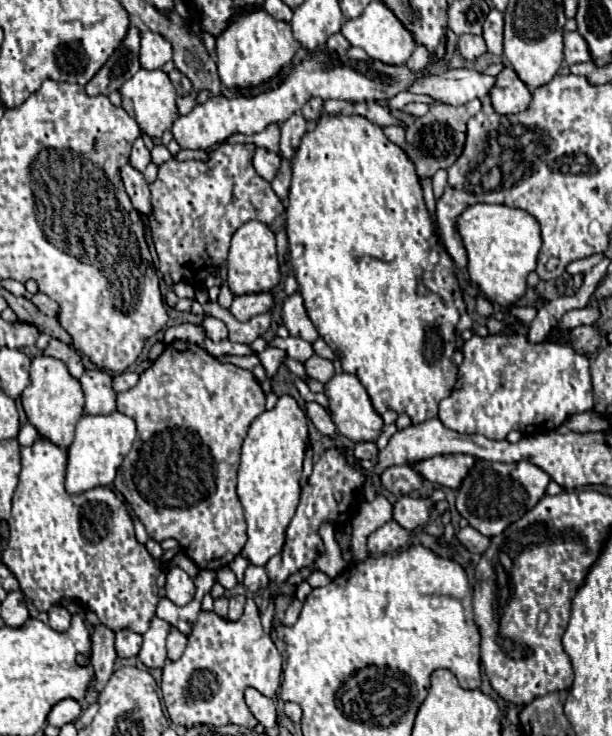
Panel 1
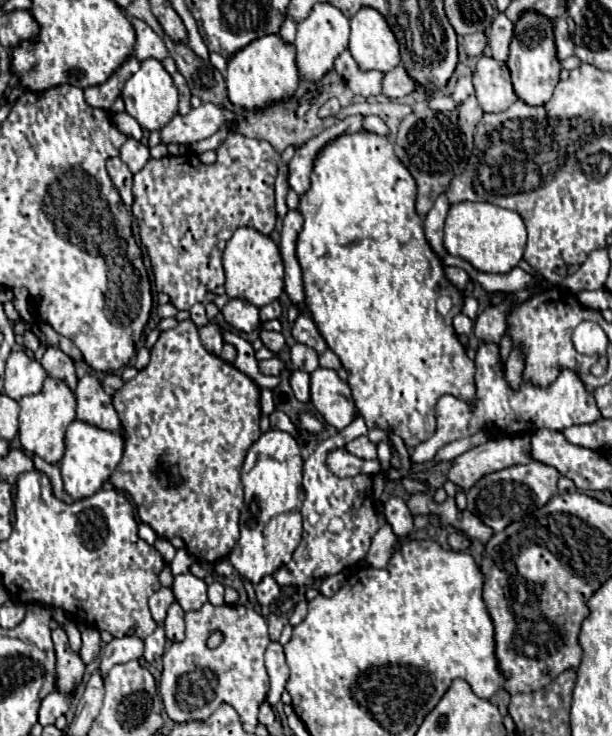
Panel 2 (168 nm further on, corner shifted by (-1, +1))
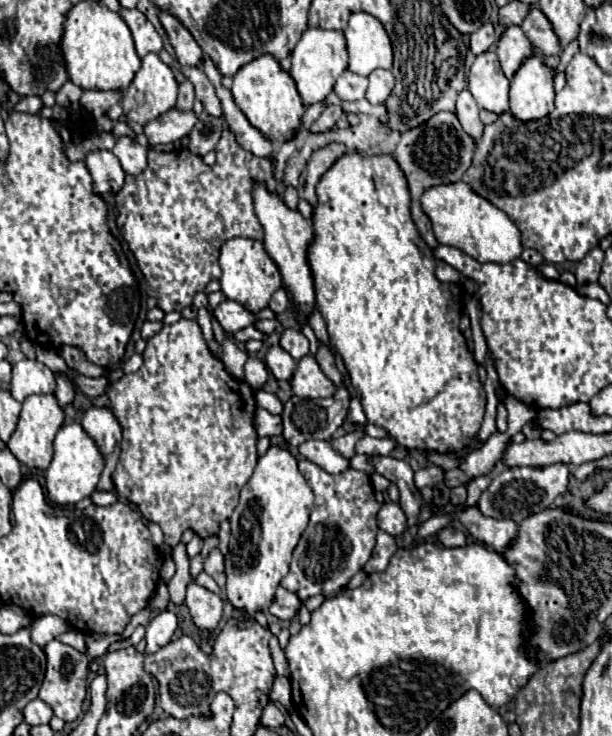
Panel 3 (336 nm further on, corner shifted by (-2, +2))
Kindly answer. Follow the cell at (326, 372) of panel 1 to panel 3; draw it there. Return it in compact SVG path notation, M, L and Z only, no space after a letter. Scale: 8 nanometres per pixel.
M286 330L280 338L280 346L294 358L300 360L304 356L310 356L310 344L306 336L300 330Z

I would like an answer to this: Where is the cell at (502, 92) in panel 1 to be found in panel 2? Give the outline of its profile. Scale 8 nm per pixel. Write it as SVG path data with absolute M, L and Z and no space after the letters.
M479 57L473 71L473 87L485 113L501 113L517 101L507 65L491 57Z

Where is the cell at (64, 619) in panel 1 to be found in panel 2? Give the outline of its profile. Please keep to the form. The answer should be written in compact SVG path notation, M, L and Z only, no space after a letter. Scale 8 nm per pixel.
M57 627L53 631L53 645L55 645L55 657L57 657L57 679L55 679L55 687L59 693L73 693L73 689L83 681L83 673L85 673L85 663L81 661L81 657L69 647L67 635L61 627Z

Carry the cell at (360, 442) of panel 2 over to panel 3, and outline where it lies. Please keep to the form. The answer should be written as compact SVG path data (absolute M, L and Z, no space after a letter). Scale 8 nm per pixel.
M356 430L356 432L346 432L346 434L342 434L342 436L338 436L338 438L334 438L332 440L332 446L344 456L344 458L352 458L354 454L356 454L356 442L360 440L360 438L364 438L366 436L366 432L364 430Z

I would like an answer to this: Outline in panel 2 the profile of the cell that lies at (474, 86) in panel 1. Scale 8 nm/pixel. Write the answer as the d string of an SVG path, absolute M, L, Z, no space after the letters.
M397 65L387 75L383 75L383 81L381 81L381 95L383 97L401 99L413 91L415 91L415 83L401 65Z

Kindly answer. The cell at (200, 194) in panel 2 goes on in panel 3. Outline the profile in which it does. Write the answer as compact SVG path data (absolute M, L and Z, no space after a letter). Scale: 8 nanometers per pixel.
M224 128L224 134L216 146L214 166L204 164L202 158L192 154L190 150L178 150L178 152L150 150L148 168L140 176L126 176L124 188L116 194L116 204L120 212L118 226L146 278L148 296L154 296L164 312L172 310L182 312L186 306L192 306L194 296L202 292L208 286L208 282L218 280L218 252L226 240L234 236L254 240L264 238L262 224L258 222L254 212L252 188L256 182L264 184L270 192L276 192L278 182L274 178L274 160L260 158L244 150L236 142L230 128Z

